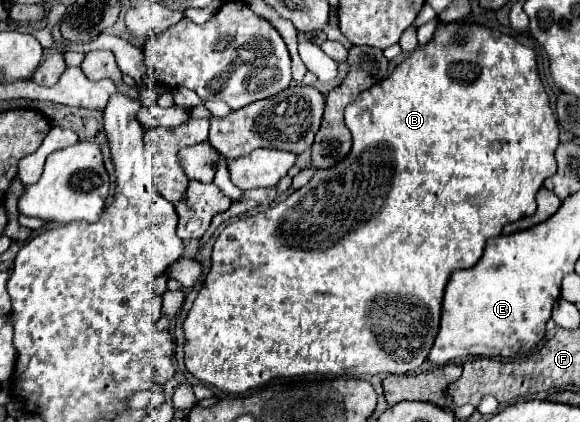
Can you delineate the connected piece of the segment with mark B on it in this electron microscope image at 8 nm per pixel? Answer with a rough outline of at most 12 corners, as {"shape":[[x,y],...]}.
{"shape":[[446,23],[226,225],[200,381],[404,375],[536,211],[536,53]]}

